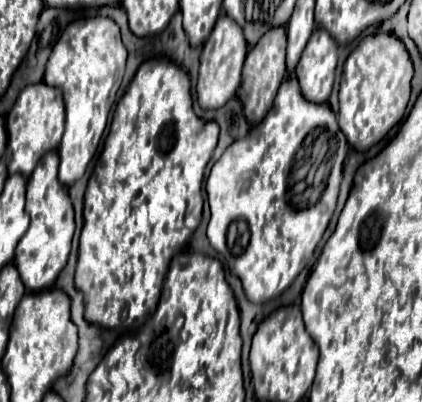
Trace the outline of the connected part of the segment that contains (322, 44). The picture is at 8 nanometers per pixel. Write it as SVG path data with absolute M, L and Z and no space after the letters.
M316 28L312 32L296 66L296 78L306 100L318 104L328 100L334 84L336 50L338 46L334 38L324 28Z

